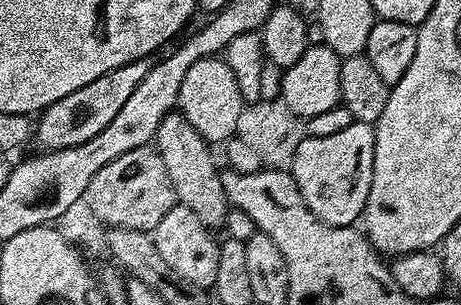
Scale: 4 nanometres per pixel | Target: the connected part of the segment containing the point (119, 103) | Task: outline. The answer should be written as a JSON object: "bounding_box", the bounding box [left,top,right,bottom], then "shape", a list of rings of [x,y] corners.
{"bounding_box":[33,57,155,151],"shape":[[[154,57],[133,60],[129,64],[121,64],[121,68],[113,68],[113,72],[105,72],[105,76],[97,76],[97,80],[85,84],[85,88],[77,88],[77,92],[69,92],[69,96],[61,96],[53,104],[49,104],[46,110],[38,115],[38,120],[33,126],[33,142],[39,145],[40,151],[64,150],[73,148],[77,144],[85,144],[85,140],[93,140],[101,128],[121,112],[125,100],[136,90],[137,84],[149,76],[149,72],[155,66]]]}

